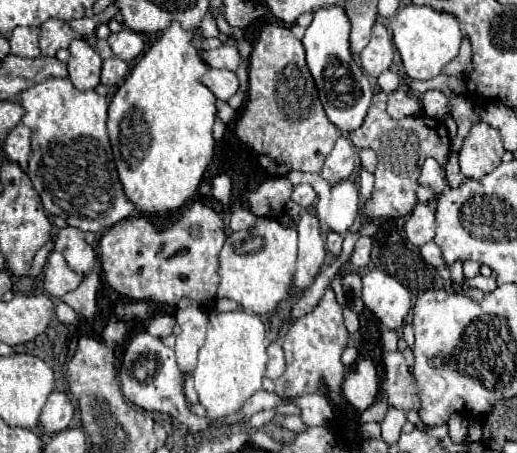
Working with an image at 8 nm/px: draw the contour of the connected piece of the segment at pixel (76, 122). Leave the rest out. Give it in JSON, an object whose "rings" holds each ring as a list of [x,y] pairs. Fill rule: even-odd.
{"rings":[[[53,78],[43,84],[31,86],[21,94],[21,104],[25,108],[23,124],[31,128],[31,160],[29,178],[33,188],[41,196],[41,202],[49,214],[61,216],[69,226],[81,228],[83,232],[105,232],[113,224],[141,214],[141,210],[125,196],[113,156],[109,146],[109,136],[105,128],[107,120],[107,98],[95,94],[95,90],[77,92],[69,80]]]}

